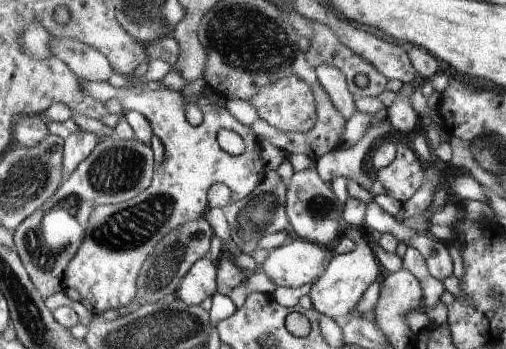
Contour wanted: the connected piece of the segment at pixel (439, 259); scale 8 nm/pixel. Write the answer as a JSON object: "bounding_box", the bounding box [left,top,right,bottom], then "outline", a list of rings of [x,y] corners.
{"bounding_box":[402,233,452,283],"outline":[[[428,233],[414,234],[402,242],[420,253],[426,263],[431,281],[442,283],[446,277],[452,275],[452,259],[445,242],[435,240]]]}

